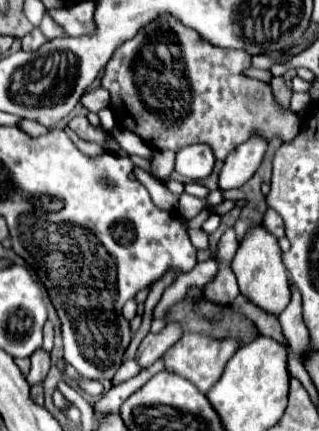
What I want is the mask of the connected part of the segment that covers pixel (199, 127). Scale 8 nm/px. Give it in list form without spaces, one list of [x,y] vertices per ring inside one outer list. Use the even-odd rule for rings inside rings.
[[[172,21],[172,25],[176,27],[174,33],[160,31],[156,35],[144,35],[146,29],[142,29],[134,39],[118,47],[118,51],[114,51],[110,63],[106,65],[102,87],[106,87],[112,95],[112,109],[118,127],[140,135],[154,149],[178,151],[192,143],[206,143],[214,151],[214,157],[220,161],[224,161],[230,151],[234,151],[252,135],[264,139],[280,135],[282,141],[290,141],[298,135],[298,115],[278,107],[268,83],[242,75],[242,71],[250,67],[252,59],[246,51],[212,47],[210,43],[204,43],[198,35],[194,35],[192,29],[186,29],[176,21]]]

